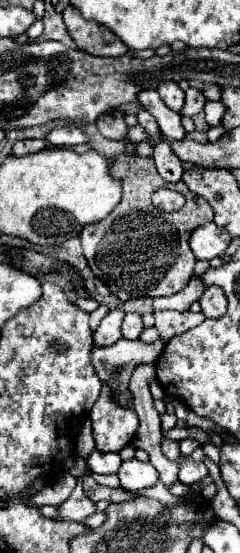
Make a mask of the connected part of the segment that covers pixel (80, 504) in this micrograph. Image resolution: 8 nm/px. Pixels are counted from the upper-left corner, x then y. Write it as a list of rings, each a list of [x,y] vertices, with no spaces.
[[[88,468],[85,475],[77,480],[77,486],[73,490],[73,494],[63,502],[59,504],[57,508],[57,520],[73,520],[73,522],[83,522],[87,516],[95,514],[95,508],[93,508],[93,502],[83,494],[83,480],[87,476],[91,476],[92,471]]]

